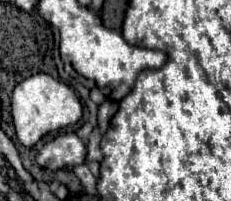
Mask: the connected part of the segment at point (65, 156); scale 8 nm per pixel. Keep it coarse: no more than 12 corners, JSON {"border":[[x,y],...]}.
{"border":[[59,134],[35,162],[59,170],[83,164],[87,148],[77,134]]}

